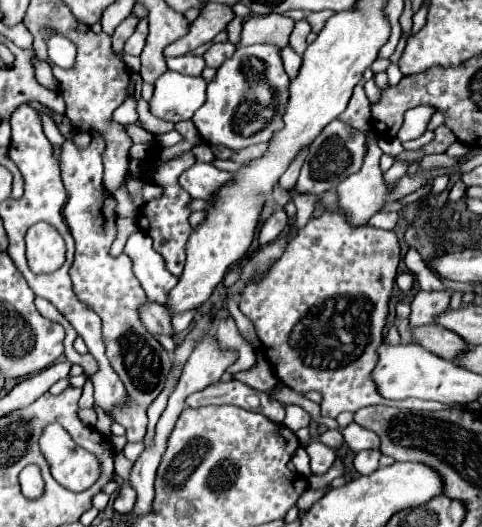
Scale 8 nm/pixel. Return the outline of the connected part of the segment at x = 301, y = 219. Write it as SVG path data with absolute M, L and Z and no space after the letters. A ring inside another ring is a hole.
M298 195L294 199L294 205L298 209L298 213L296 213L296 227L304 227L306 225L306 221L312 217L316 201L318 201L316 195Z

